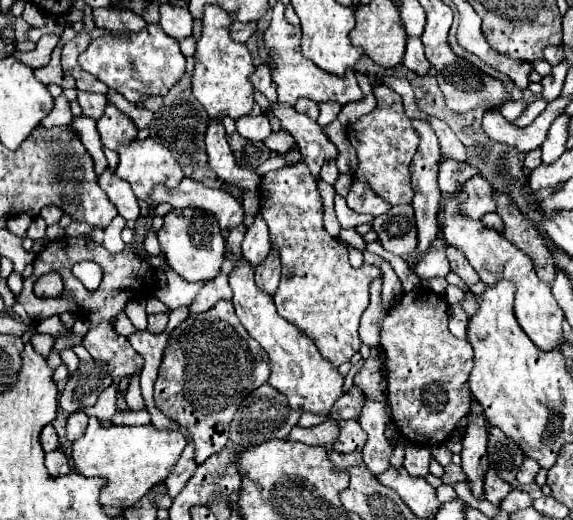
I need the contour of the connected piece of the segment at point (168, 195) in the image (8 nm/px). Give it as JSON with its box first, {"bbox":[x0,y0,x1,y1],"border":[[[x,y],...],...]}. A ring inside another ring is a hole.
{"bbox":[152,178,244,230],"border":[[[184,178],[174,190],[158,186],[152,194],[154,204],[170,202],[174,208],[198,208],[214,214],[222,230],[238,228],[244,224],[244,208],[236,198],[232,198],[224,190],[206,188],[204,184],[192,178]]]}

